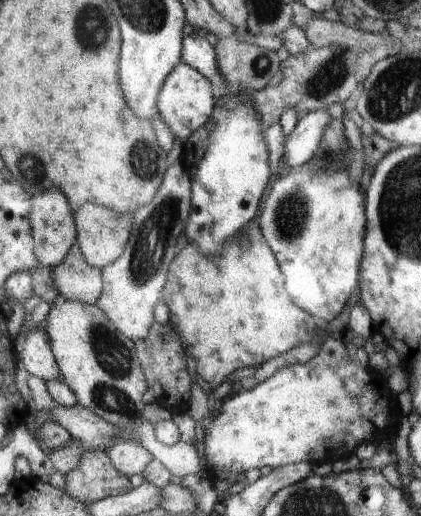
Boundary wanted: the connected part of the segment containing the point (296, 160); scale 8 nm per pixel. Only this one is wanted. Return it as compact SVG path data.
M320 109L298 119L292 134L285 138L284 162L291 168L300 168L318 152L320 138L330 124L331 114Z

